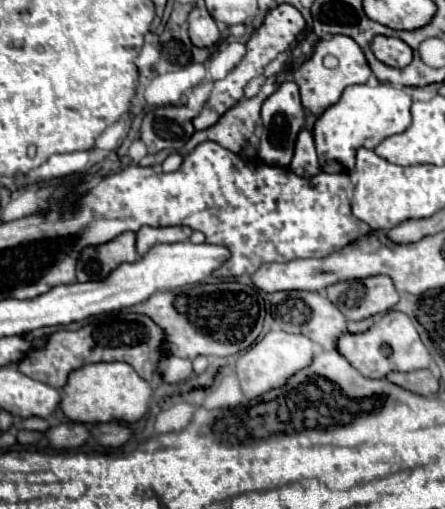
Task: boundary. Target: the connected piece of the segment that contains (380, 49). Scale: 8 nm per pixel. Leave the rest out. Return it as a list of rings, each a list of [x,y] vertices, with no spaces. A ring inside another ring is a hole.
[[[376,36],[372,42],[372,52],[388,66],[408,66],[412,60],[412,48],[398,38]]]

